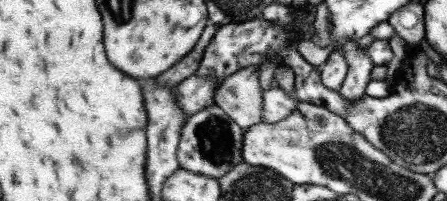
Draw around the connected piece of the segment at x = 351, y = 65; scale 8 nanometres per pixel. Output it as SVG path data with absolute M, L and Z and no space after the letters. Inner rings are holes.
M353 40L344 43L342 50L348 68L337 92L343 101L357 101L364 96L364 89L371 81L370 74L374 65L366 52L355 46Z

